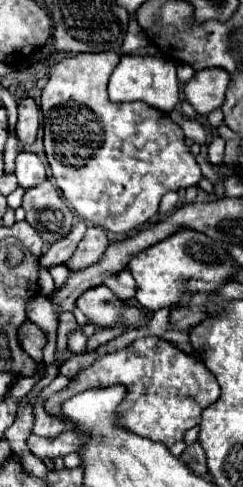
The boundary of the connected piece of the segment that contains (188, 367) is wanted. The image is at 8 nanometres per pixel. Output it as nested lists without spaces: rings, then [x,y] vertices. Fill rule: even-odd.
[[[147,336],[135,340],[131,346],[115,354],[99,358],[93,366],[81,370],[77,376],[73,376],[71,384],[65,390],[53,394],[45,402],[45,410],[49,414],[63,416],[61,414],[63,400],[91,386],[113,384],[123,384],[129,390],[127,398],[119,406],[117,414],[119,424],[127,426],[131,432],[139,436],[163,442],[167,447],[175,442],[181,442],[185,432],[199,424],[201,410],[219,398],[219,384],[199,358],[185,354],[181,348],[163,338]]]

